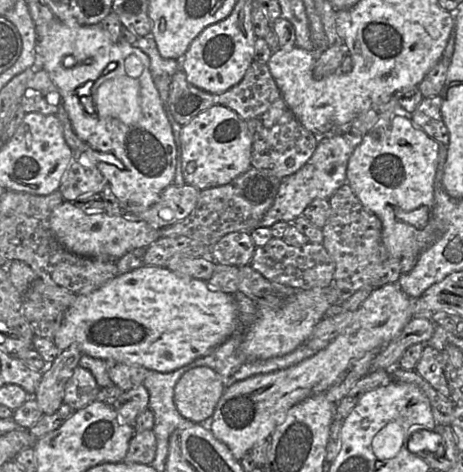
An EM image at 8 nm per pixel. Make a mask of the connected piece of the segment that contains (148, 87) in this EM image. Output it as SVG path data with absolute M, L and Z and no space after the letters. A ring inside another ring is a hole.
M54 19L47 33L37 42L38 67L46 70L57 86L62 105L68 113L77 136L98 152L114 154L124 165L120 169L115 165L98 162L97 168L107 179L113 193L128 209L128 214L140 214L160 199L162 191L171 185L176 171L176 145L172 127L166 116L159 92L153 82L150 71L150 59L139 48L125 42L112 42L108 33L100 24L80 25L76 22L63 22ZM67 55L75 58L76 64L67 68L63 60ZM93 81L91 98L94 114L85 111L76 90Z

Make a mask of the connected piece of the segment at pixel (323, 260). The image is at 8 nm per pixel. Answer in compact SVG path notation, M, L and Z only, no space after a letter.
M274 237L264 246L255 248L249 266L272 282L301 289L328 286L335 272L335 262L322 243L308 242L303 246L293 246L282 238Z

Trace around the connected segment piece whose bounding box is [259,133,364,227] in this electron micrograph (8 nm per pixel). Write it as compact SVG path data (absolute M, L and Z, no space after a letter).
M350 133L317 134L317 147L309 160L296 172L281 179L278 193L271 208L264 215L259 226L270 227L278 221L293 222L303 214L304 209L317 198L329 198L347 183L347 165L351 154L364 135Z

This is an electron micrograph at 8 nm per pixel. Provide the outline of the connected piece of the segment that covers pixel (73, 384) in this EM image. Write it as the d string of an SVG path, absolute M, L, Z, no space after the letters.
M78 366L65 386L63 403L77 411L97 400L99 390L91 372Z

